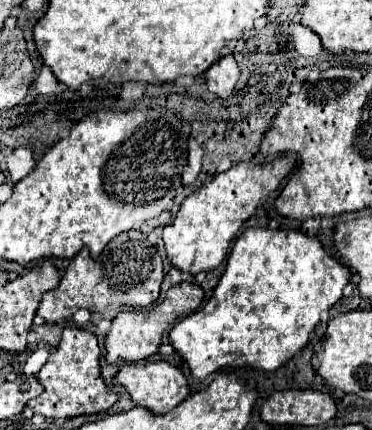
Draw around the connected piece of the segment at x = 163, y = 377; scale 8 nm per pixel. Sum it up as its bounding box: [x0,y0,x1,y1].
[115,359,189,413]

